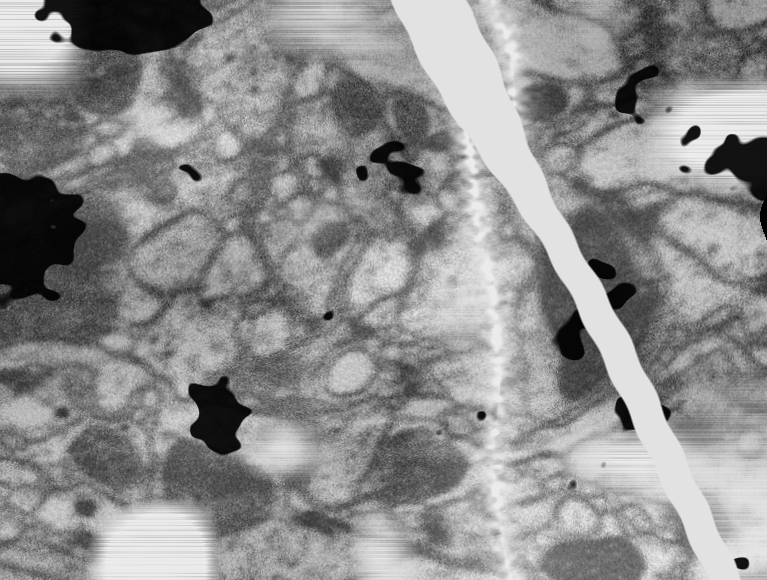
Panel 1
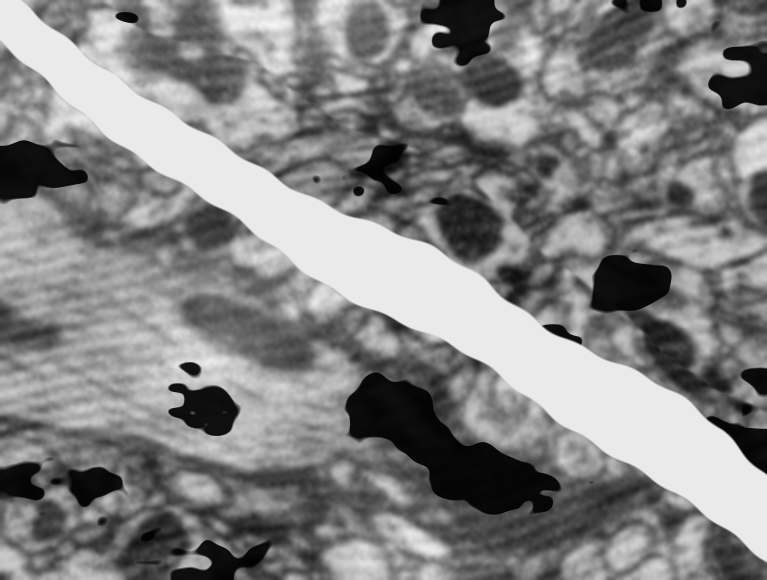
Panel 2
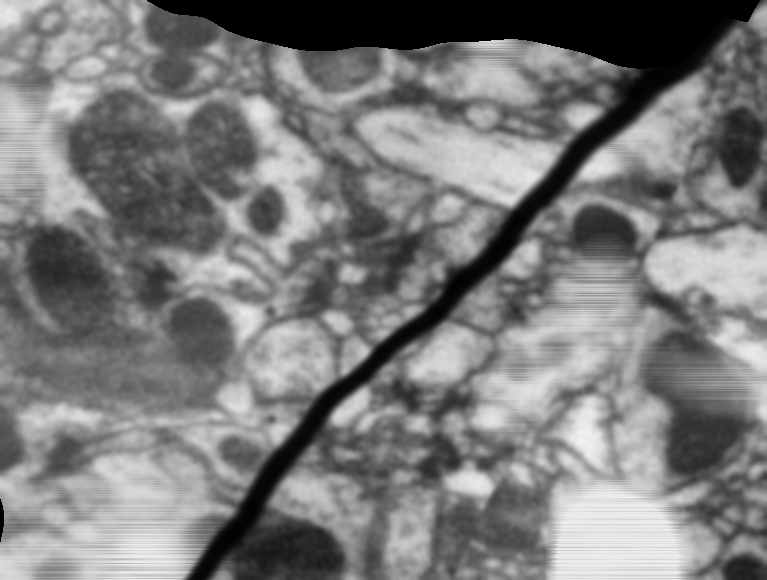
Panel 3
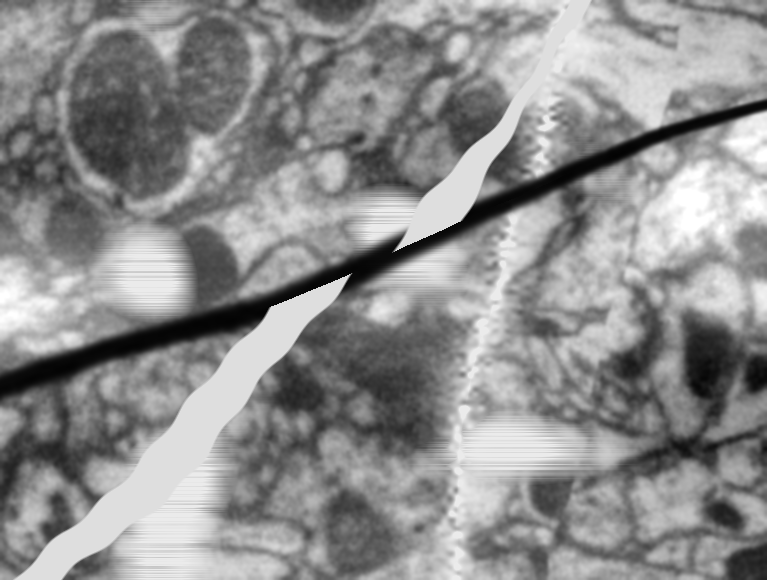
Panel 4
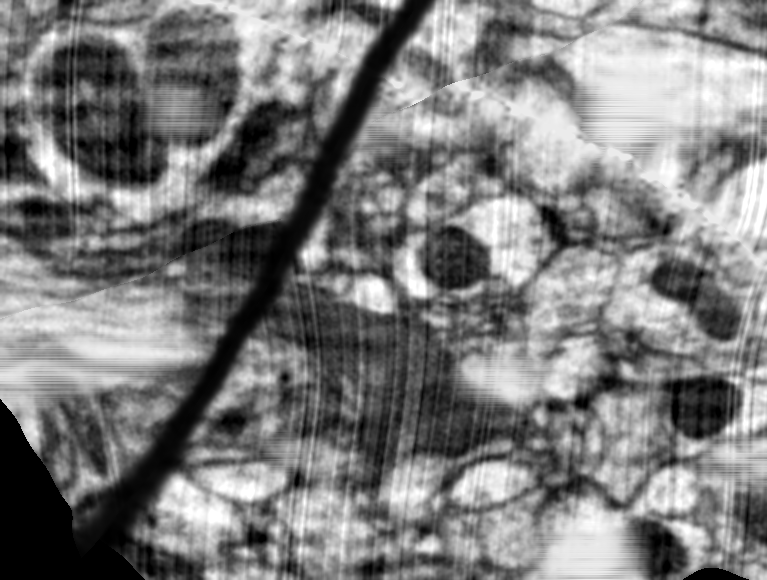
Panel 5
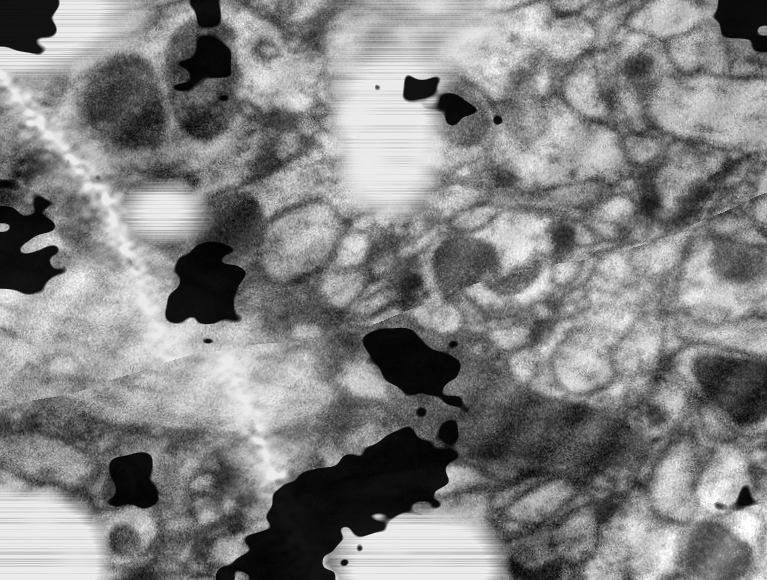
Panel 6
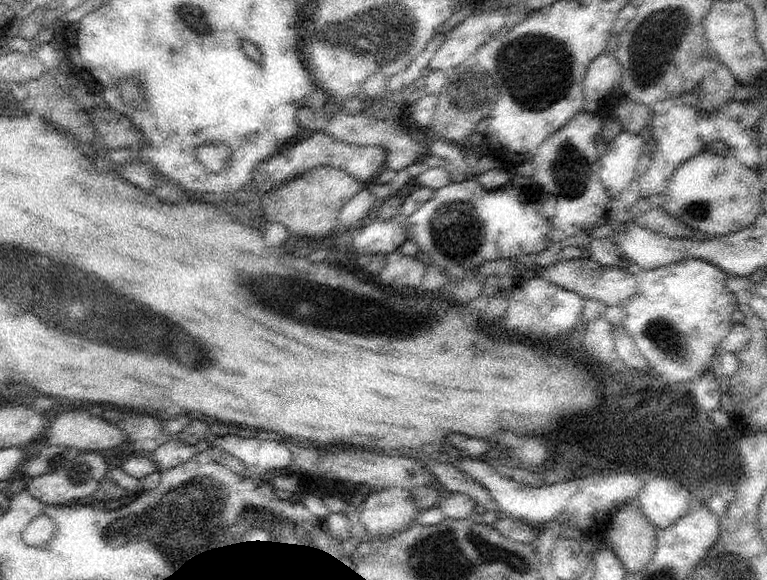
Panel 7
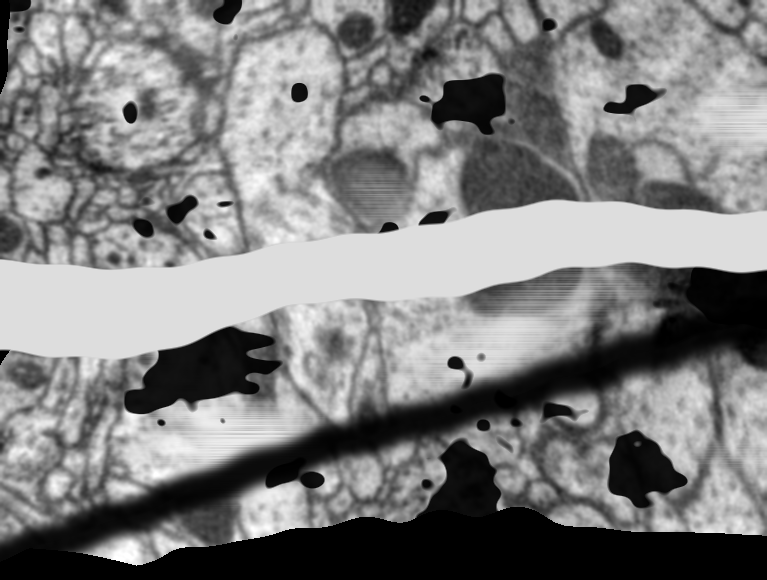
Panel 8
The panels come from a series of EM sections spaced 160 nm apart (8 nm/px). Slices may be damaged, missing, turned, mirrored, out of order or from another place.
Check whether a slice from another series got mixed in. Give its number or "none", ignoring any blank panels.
8

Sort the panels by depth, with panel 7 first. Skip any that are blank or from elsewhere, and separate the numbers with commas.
7, 2, 6, 5, 4, 1, 3

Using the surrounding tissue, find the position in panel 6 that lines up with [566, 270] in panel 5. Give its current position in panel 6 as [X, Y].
[613, 262]

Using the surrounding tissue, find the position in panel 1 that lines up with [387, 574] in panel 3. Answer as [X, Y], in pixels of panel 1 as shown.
[328, 493]

